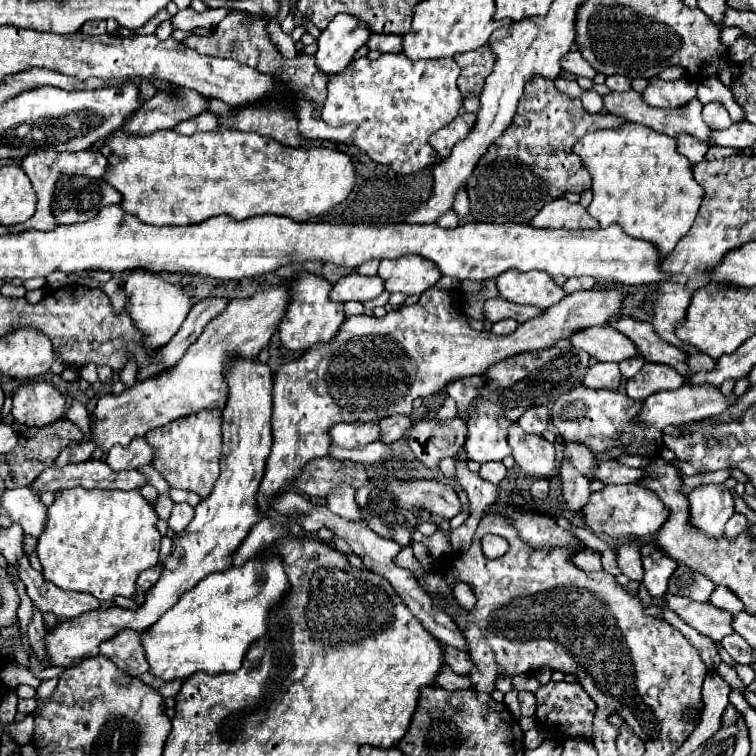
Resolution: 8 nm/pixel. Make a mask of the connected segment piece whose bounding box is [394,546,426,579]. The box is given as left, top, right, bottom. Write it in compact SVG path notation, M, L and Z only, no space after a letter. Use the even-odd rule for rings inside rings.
M411 546L403 548L394 558L396 564L400 567L409 569L413 572L417 579L423 577L426 571L422 568L421 564L415 558Z

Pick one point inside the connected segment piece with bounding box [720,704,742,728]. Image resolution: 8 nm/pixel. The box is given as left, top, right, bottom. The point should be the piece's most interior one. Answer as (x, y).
(731, 715)

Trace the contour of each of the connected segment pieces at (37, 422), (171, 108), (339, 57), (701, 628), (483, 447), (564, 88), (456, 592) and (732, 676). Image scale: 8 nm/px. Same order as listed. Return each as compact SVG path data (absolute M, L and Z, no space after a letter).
M28 382L14 390L12 416L24 426L48 426L66 412L64 396L48 382Z
M182 88L182 96L156 92L156 96L144 102L142 108L134 112L134 116L130 116L130 120L126 120L126 124L120 130L126 134L146 136L162 128L174 128L178 122L198 116L204 110L206 100L194 90Z
M338 14L326 26L326 30L318 38L316 50L316 66L324 74L342 72L354 58L354 52L366 44L370 36L368 28L362 28L358 20L350 14Z
M666 594L666 604L692 628L696 628L700 634L712 638L714 642L720 642L724 636L732 634L732 620L734 616L726 610L714 608L710 602L694 602L684 596Z
M484 398L476 400L474 412L468 420L468 436L464 444L468 460L484 464L510 456L508 428L512 420L502 414L504 410L506 408L498 402L490 402Z
M556 78L556 80L554 80L554 86L558 86L558 92L562 92L562 94L570 96L572 100L580 100L580 98L582 98L582 94L584 94L584 90L582 90L582 88L578 86L578 82L574 82L574 80Z
M457 582L453 590L453 595L458 604L467 610L471 610L476 603L476 598L468 584Z
M720 662L720 666L716 668L716 672L730 684L730 688L744 692L744 684L738 680L738 674L736 674L736 670L732 666L728 666L726 662Z

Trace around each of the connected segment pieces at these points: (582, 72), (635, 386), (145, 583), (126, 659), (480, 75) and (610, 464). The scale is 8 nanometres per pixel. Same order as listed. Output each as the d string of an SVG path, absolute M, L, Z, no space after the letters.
M568 52L568 54L564 54L564 58L562 58L562 70L570 72L570 74L576 74L576 76L586 76L590 80L594 80L594 76L596 76L594 68L582 58L580 52Z
M646 362L642 372L638 372L634 378L626 382L626 394L632 400L644 400L646 396L660 392L660 390L676 390L684 382L686 378L680 376L674 368Z
M154 566L152 570L144 570L140 572L138 576L138 582L136 582L136 602L142 604L144 598L146 598L146 592L156 584L156 580L160 578L160 572L162 572L162 566Z
M122 630L100 644L100 654L108 656L124 674L138 676L148 672L146 656L142 654L142 634L146 630Z
M488 44L478 50L454 56L454 60L462 68L462 74L458 78L458 88L462 92L462 98L466 98L466 94L470 94L470 92L480 96L484 80L492 72L492 66L494 66L494 56L492 56Z
M618 460L602 462L596 472L596 480L602 480L606 484L640 484L644 478L646 478L646 470L628 468Z

